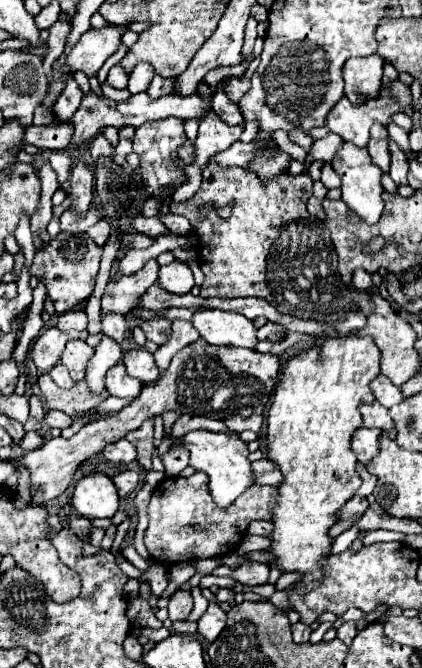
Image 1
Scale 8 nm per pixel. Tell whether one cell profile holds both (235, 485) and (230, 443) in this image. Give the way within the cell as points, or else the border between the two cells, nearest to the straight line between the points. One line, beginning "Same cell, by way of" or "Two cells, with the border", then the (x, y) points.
Same cell, by way of (226, 461)

